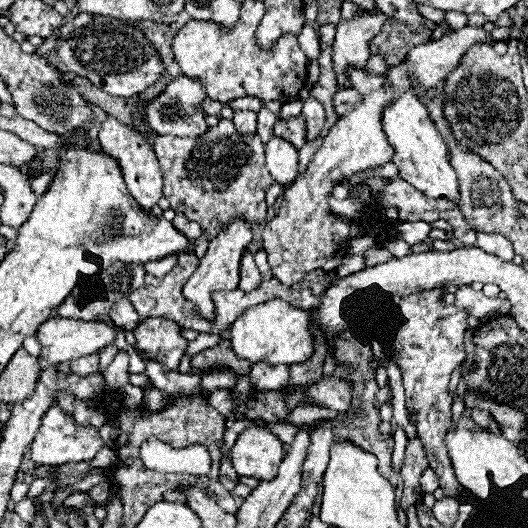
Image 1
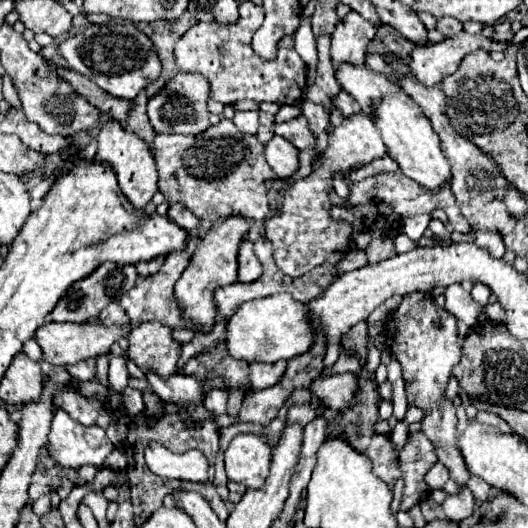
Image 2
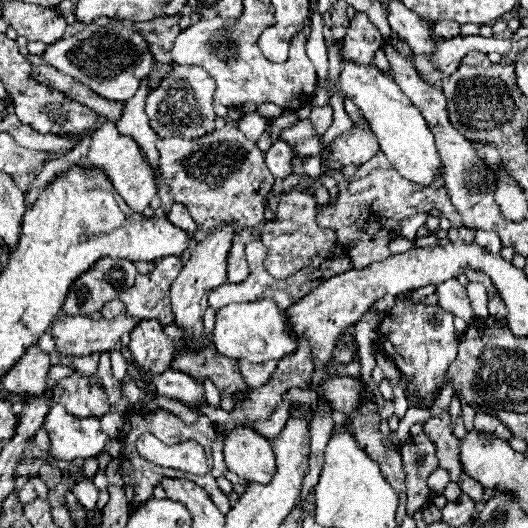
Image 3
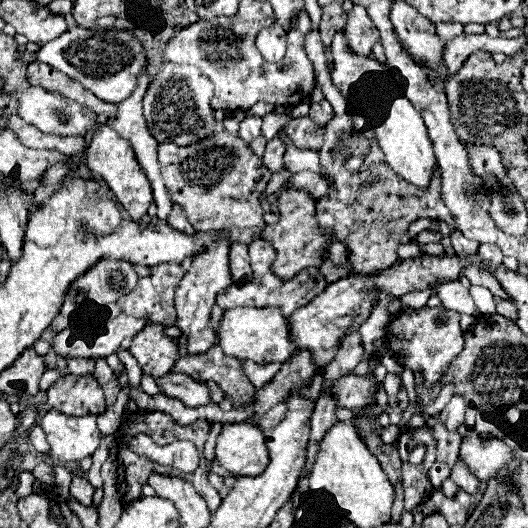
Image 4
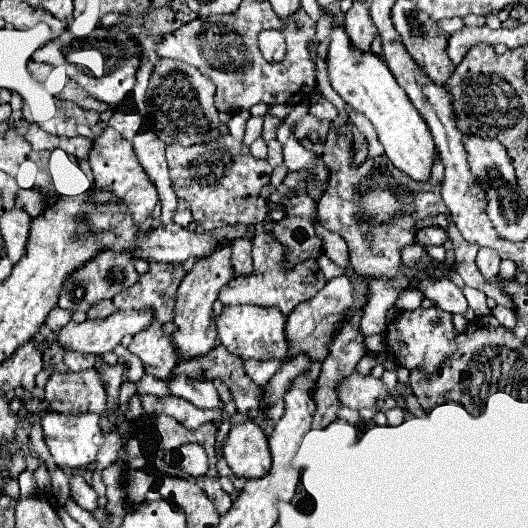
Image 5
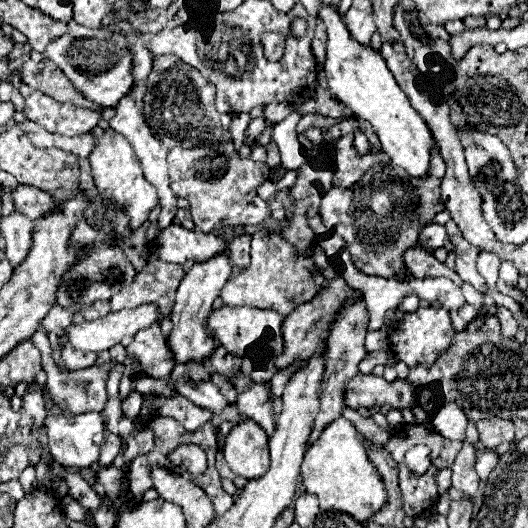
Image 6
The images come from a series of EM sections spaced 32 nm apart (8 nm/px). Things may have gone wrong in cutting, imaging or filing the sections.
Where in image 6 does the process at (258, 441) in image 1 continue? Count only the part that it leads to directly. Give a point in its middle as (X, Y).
(246, 446)

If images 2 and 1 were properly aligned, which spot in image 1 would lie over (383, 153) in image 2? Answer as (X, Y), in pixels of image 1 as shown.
(383, 154)

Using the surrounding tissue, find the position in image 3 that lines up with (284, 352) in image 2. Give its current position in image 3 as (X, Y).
(273, 354)

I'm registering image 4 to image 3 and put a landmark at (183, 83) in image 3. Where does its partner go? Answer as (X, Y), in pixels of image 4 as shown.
(180, 85)

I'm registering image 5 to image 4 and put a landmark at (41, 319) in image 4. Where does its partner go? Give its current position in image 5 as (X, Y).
(39, 314)

